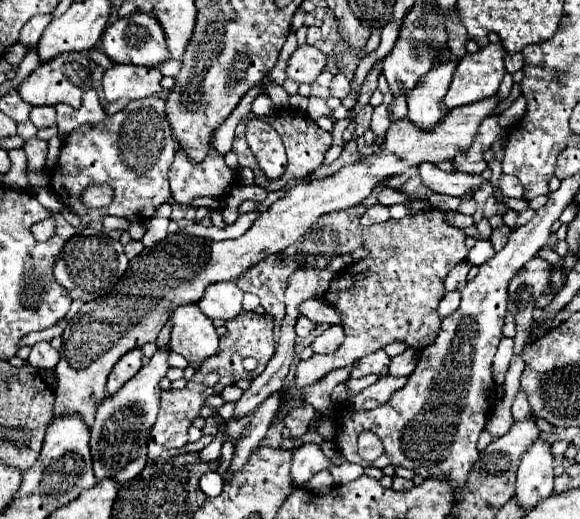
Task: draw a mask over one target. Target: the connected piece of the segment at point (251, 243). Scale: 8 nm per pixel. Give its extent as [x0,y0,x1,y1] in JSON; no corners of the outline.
[54,96,500,426]

